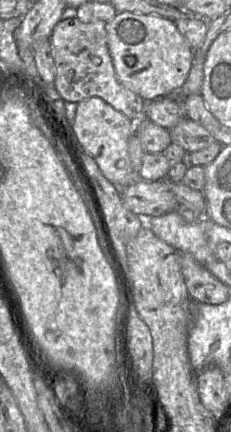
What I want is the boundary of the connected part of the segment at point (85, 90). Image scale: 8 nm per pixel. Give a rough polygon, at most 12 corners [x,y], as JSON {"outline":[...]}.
{"outline":[[60,20],[50,36],[64,101],[100,97],[127,118],[146,101],[117,79],[106,22]]}

